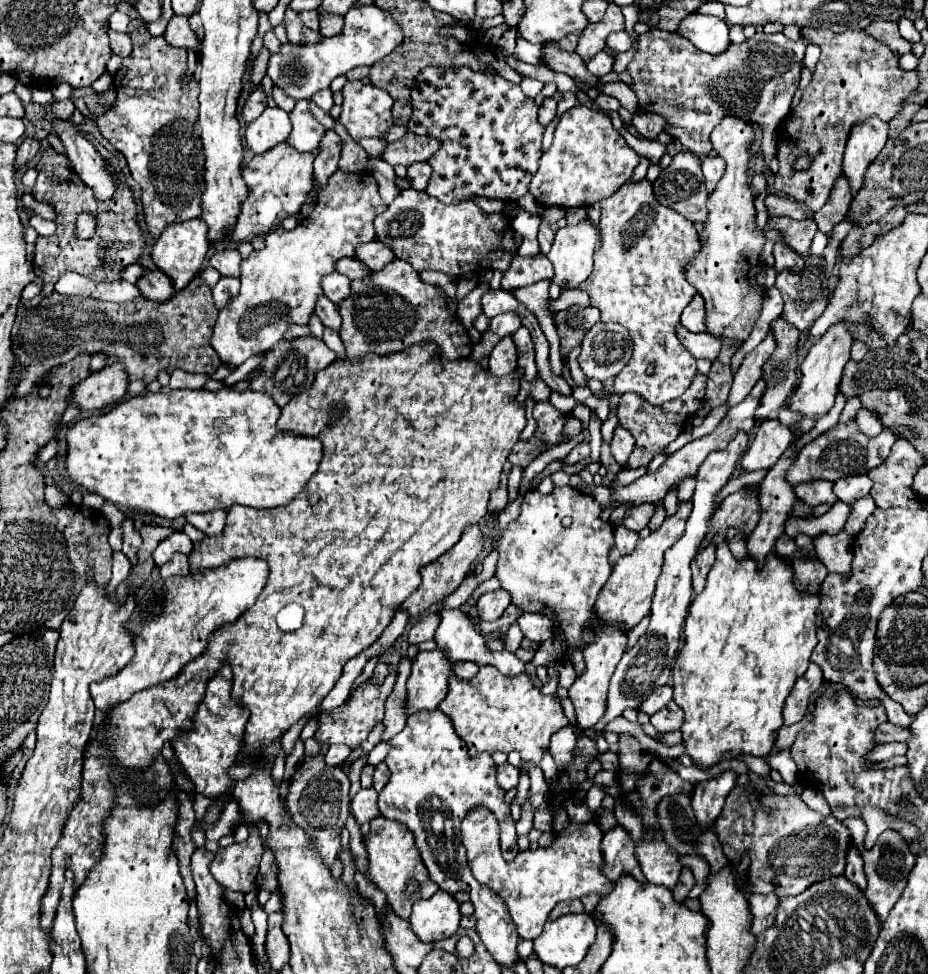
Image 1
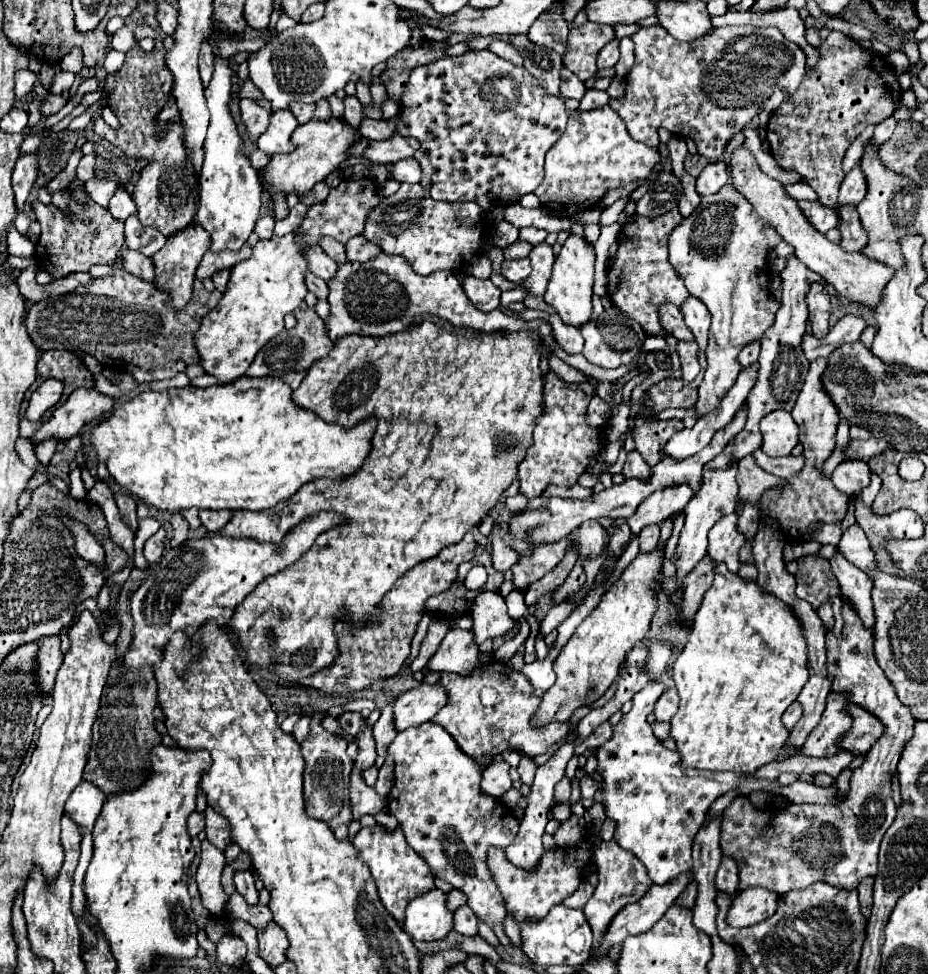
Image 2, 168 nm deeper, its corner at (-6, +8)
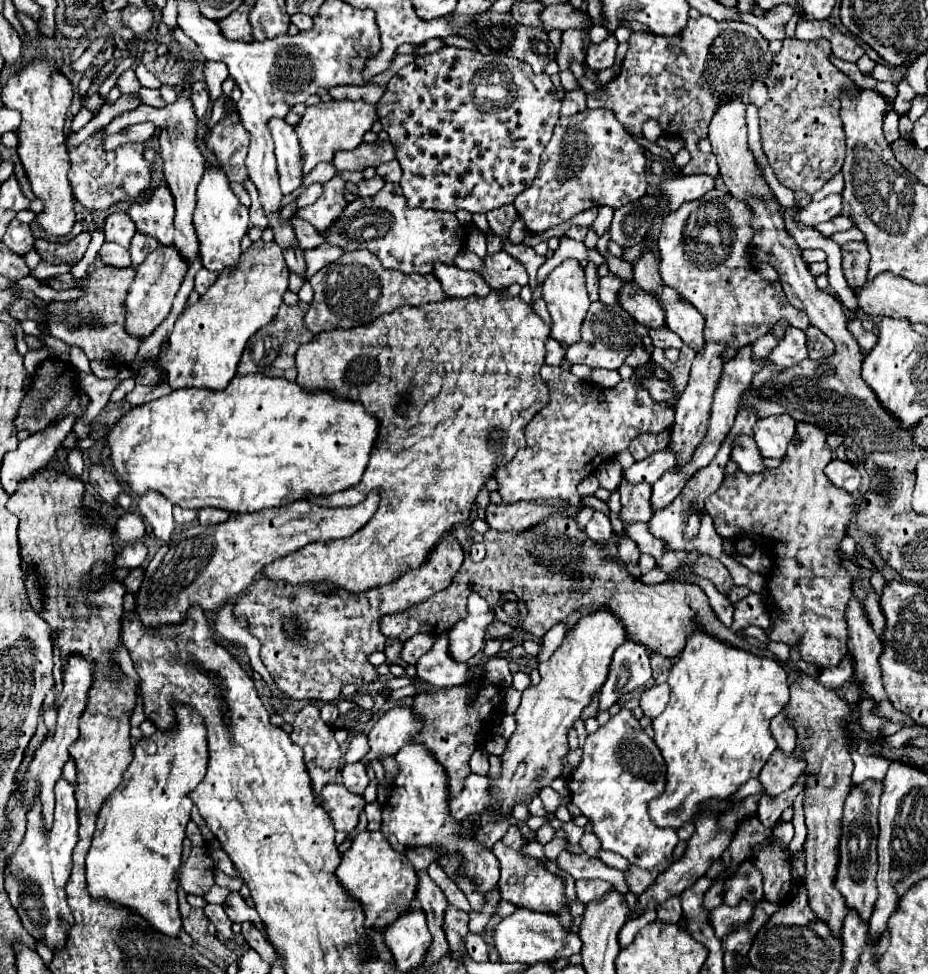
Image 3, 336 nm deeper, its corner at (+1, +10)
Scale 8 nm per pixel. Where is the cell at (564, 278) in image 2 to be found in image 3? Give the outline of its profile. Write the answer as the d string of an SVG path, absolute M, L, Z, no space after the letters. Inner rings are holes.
M567 259L551 271L551 275L543 281L543 299L545 299L551 319L553 319L551 337L555 337L557 341L567 343L567 345L579 341L579 337L581 337L579 329L589 311L591 301L585 291L585 271L577 259Z

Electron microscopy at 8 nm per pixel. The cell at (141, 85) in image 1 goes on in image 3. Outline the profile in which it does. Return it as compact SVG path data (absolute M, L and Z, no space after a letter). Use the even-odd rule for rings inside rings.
M165 183L153 189L147 201L135 201L129 209L129 217L135 221L137 231L155 237L163 245L173 245L175 201Z

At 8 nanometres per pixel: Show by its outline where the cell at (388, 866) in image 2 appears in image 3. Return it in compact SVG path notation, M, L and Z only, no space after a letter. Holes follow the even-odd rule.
M365 831L355 835L351 849L343 853L335 875L339 877L341 885L353 897L357 897L357 901L361 901L367 925L377 925L379 929L385 929L403 909L411 907L417 899L419 877L415 867L411 867L407 857L395 851L379 831Z

